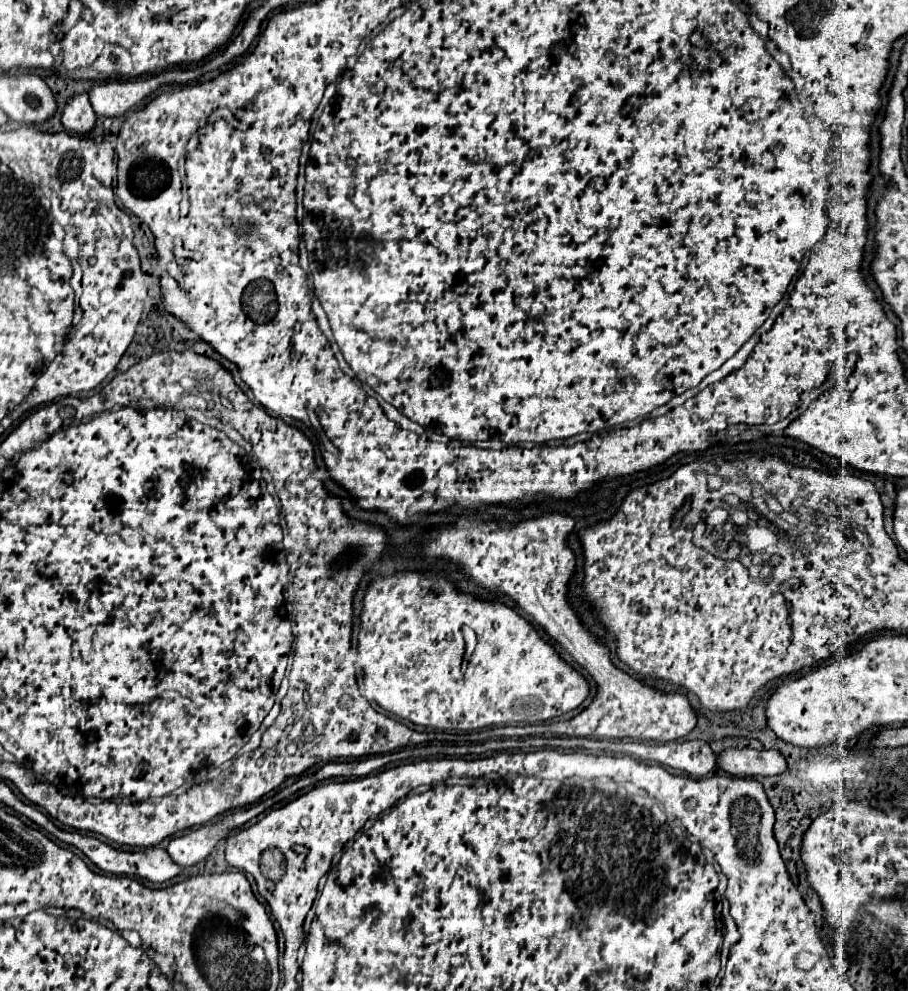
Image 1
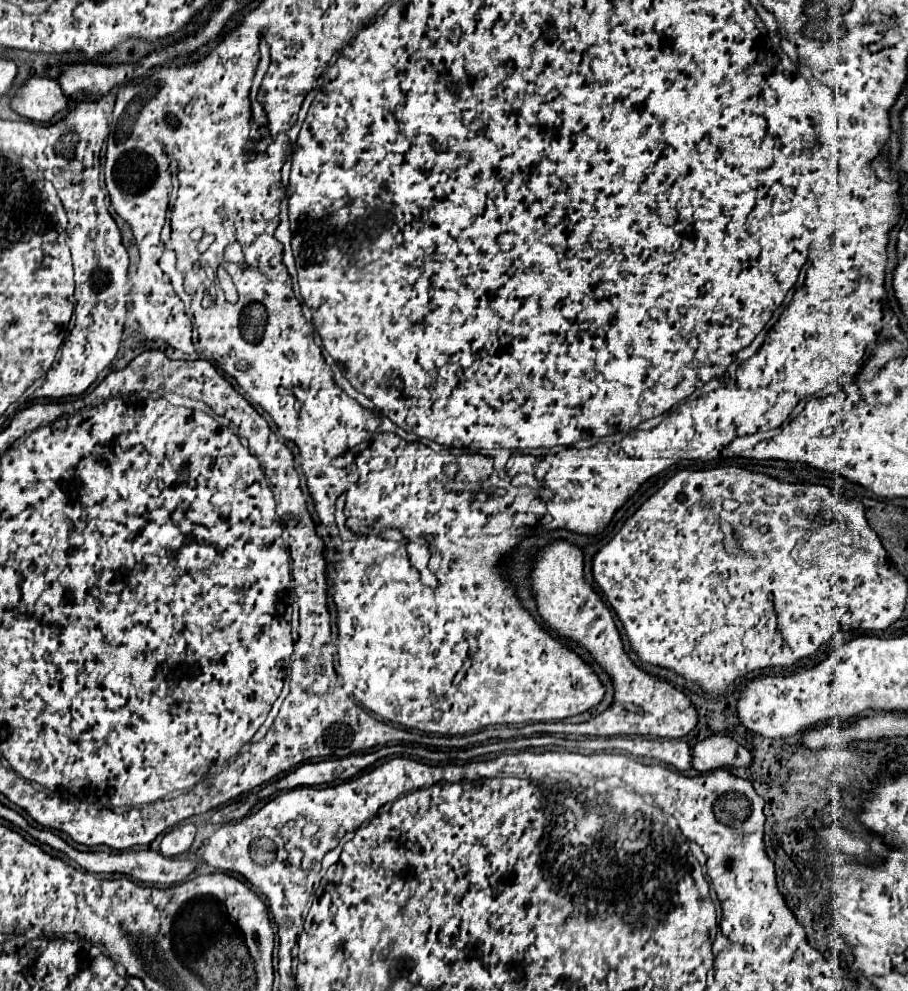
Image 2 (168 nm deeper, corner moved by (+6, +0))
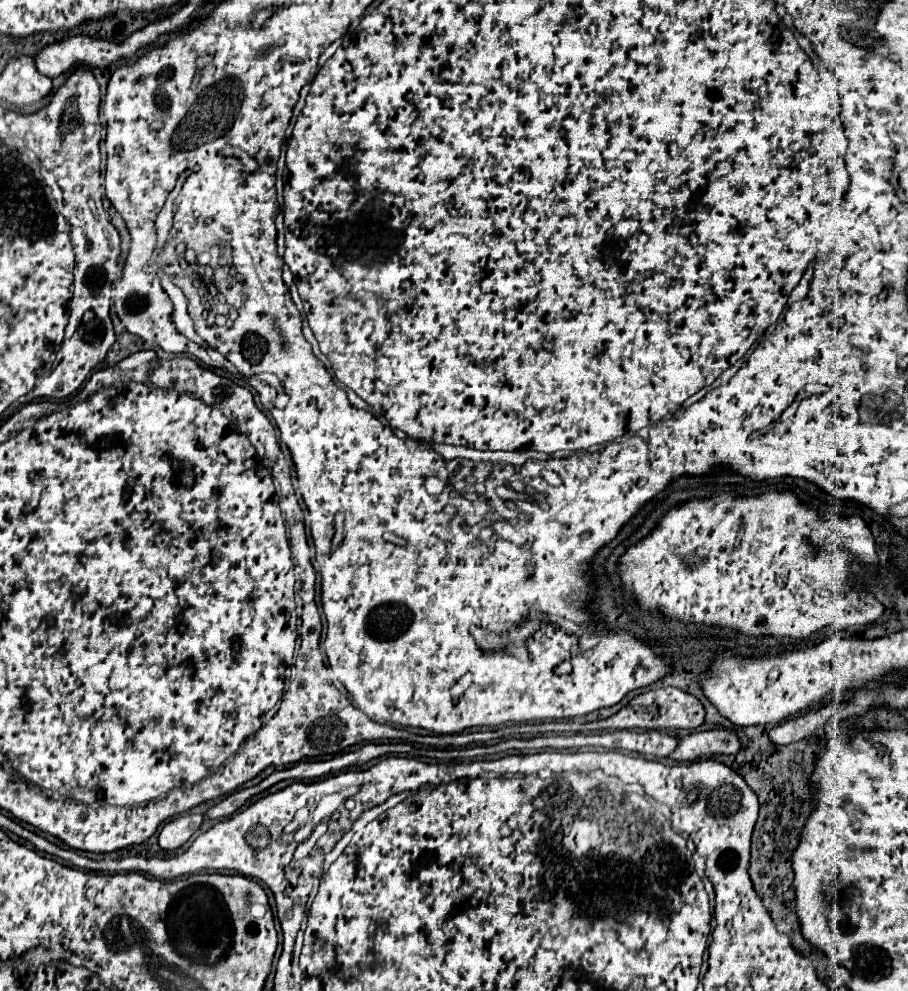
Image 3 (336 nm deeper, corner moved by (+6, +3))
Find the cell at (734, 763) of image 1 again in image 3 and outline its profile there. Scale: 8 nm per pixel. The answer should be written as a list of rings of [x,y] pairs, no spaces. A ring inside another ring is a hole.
[[[707,730],[683,736],[669,758],[679,762],[693,762],[701,756],[713,754],[737,754],[741,748],[739,738],[729,730]]]

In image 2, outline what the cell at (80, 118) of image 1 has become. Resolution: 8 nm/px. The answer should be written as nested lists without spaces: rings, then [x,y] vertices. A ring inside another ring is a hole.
[[[31,77],[13,97],[11,107],[33,121],[51,121],[69,109],[69,97],[61,85],[47,77]]]

